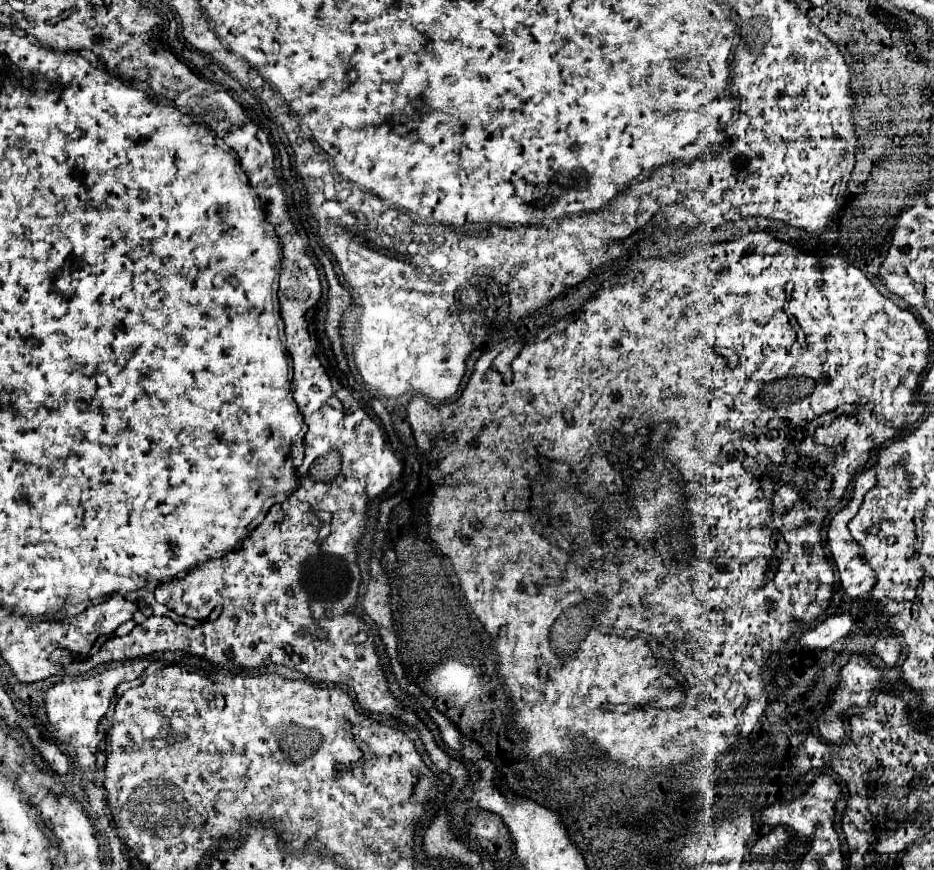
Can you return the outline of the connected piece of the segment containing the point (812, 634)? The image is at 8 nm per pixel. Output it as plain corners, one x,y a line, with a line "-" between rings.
848,614
832,615
807,630
802,635
802,645
809,645
810,649
826,649
838,639
842,639
853,625
853,619

